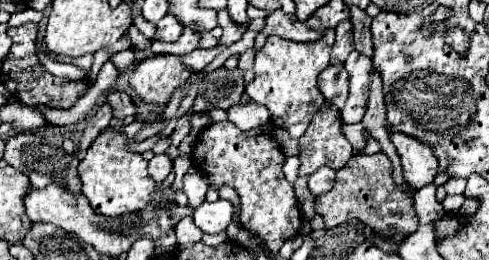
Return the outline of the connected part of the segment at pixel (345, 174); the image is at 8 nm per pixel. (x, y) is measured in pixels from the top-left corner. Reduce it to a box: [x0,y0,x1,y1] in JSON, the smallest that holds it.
[315,153,417,237]

